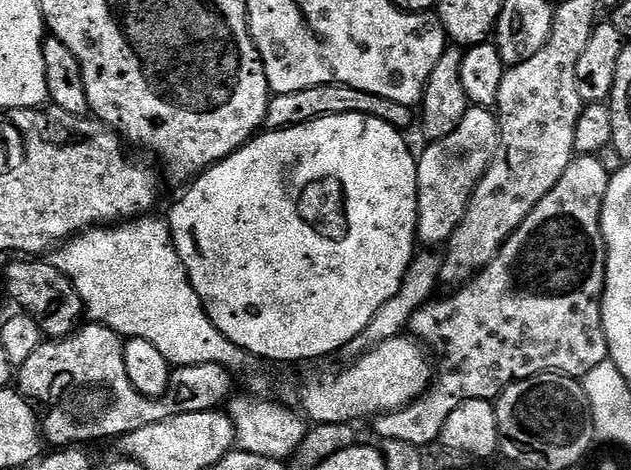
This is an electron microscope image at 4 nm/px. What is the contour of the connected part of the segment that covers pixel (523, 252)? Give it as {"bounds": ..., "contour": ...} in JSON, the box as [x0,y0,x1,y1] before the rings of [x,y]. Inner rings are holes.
{"bounds":[372,156,610,447],"contour":[[[574,156],[573,162],[567,167],[567,171],[563,171],[563,179],[559,179],[559,183],[555,183],[555,187],[551,187],[551,191],[547,191],[547,195],[543,195],[543,199],[539,199],[535,211],[531,211],[531,215],[527,215],[527,219],[523,219],[523,223],[519,223],[517,230],[501,244],[501,250],[495,255],[495,259],[491,259],[487,263],[485,269],[479,270],[471,280],[465,282],[456,291],[450,292],[453,293],[450,297],[438,296],[425,304],[419,311],[415,311],[415,315],[409,320],[412,336],[420,339],[426,346],[432,347],[435,353],[435,348],[437,348],[437,353],[441,356],[441,365],[439,361],[435,369],[435,380],[425,390],[424,395],[401,409],[380,414],[372,422],[372,425],[374,424],[373,429],[382,437],[382,442],[398,441],[399,443],[411,443],[418,447],[433,444],[436,446],[441,440],[443,423],[447,423],[451,411],[455,411],[455,407],[459,407],[471,399],[493,401],[501,396],[501,392],[507,386],[540,373],[556,371],[565,374],[566,377],[584,379],[587,371],[591,371],[591,367],[599,367],[599,363],[609,360],[609,344],[607,343],[607,335],[603,331],[603,307],[601,306],[605,294],[605,240],[601,234],[601,208],[603,207],[603,199],[607,195],[610,176],[607,167],[603,167],[600,156]]]}

